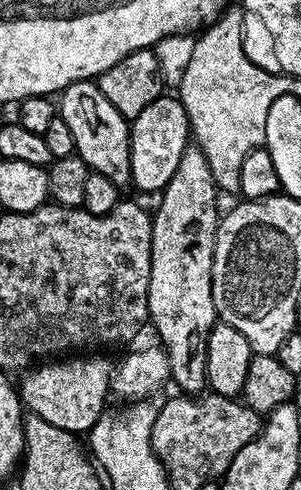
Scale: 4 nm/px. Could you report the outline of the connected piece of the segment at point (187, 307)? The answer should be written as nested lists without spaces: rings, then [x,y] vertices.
[[[187,146],[171,182],[160,193],[157,213],[152,213],[153,233],[151,234],[151,282],[149,283],[149,320],[161,335],[160,343],[169,357],[169,374],[172,383],[177,383],[182,393],[201,394],[206,391],[207,342],[219,317],[213,301],[213,251],[217,241],[217,196],[219,189],[205,155],[196,146]]]

